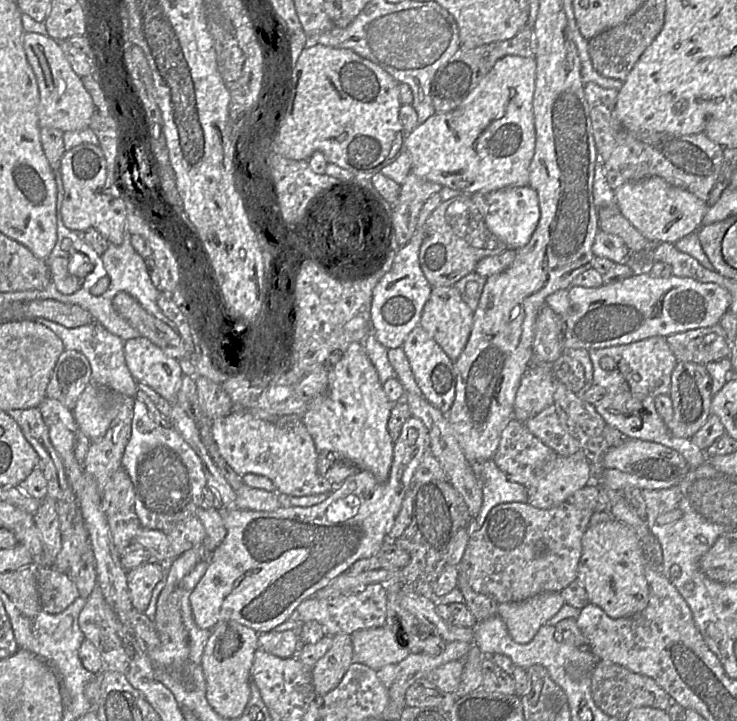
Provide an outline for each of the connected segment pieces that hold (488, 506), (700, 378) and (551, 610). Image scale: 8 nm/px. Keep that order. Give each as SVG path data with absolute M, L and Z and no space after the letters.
M492 460L470 463L474 474L483 487L483 502L478 517L485 517L498 504L527 503L528 489L522 484L509 481Z
M678 362L671 373L671 385L668 393L672 402L673 417L666 423L675 437L691 438L707 421L711 414L711 377L704 364Z
M546 592L520 602L499 603L496 614L504 621L512 639L520 644L529 643L539 629L548 623L565 605L560 592Z

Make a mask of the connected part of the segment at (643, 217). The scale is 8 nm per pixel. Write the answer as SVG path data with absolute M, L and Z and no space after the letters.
M658 176L629 182L615 189L614 202L622 215L651 243L675 243L696 232L709 207L706 201Z

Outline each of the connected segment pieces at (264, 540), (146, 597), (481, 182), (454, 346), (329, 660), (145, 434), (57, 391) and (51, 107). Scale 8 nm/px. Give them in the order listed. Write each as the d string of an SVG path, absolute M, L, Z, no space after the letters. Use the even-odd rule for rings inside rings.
M411 416L403 424L400 435L394 442L392 464L386 481L378 481L371 472L359 470L357 473L349 476L340 486L334 486L334 491L326 500L310 507L280 506L277 510L271 512L239 509L237 507L219 510L223 511L226 535L212 553L205 574L189 596L189 603L195 624L201 629L213 630L218 624L224 621L236 621L244 626L252 628L258 633L272 631L280 624L289 620L301 602L314 596L317 591L324 588L338 576L344 574L353 563L375 554L387 540L387 534L401 509L406 492L412 485L414 473L424 457L424 454L429 452L429 444L430 438L427 428L420 419Z
M147 561L127 571L127 585L132 608L144 613L150 604L156 585L164 578L165 567L154 561Z
M506 56L496 62L457 109L447 113L435 113L409 133L406 150L412 157L411 172L422 179L464 194L528 185L529 167L535 153L536 141L533 114L535 79L534 58Z
M454 286L432 287L419 325L438 343L450 359L455 361L464 349L473 326L474 310L466 303Z
M338 634L332 637L332 645L311 669L315 692L322 696L333 690L353 662L351 636Z
M134 400L131 435L121 467L128 473L134 489L133 510L140 527L167 531L175 523L196 515L201 506L206 478L201 461L176 428L158 425L143 402Z
M64 350L52 371L46 389L48 398L71 410L91 383L92 369L88 359L75 350Z
M38 33L23 35L23 48L38 85L38 124L40 129L52 127L61 131L76 131L88 127L94 112L91 95L85 89L82 79L73 71L55 39Z

